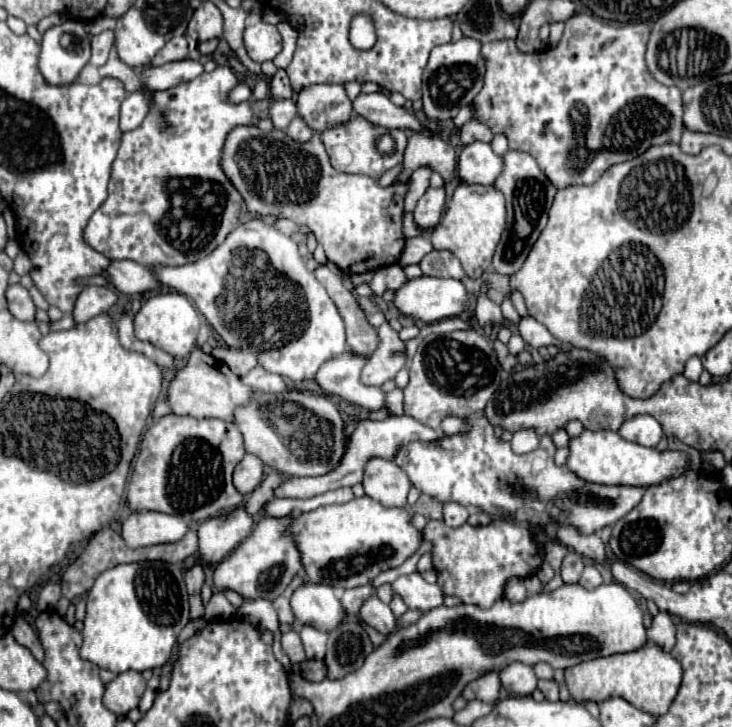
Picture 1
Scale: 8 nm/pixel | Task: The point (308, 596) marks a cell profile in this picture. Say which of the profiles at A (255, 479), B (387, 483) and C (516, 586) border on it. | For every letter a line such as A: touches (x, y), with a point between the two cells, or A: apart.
A: apart
B: apart
C: apart

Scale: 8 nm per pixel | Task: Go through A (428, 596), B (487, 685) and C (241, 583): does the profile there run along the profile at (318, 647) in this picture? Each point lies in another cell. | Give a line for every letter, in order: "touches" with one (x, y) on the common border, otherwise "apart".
A: apart
B: apart
C: apart

